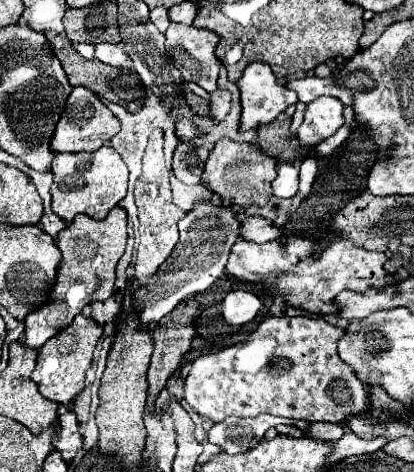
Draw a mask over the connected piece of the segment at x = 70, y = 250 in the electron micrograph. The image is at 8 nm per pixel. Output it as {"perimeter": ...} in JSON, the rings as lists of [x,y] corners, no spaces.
{"perimeter":[[[115,206],[105,220],[93,220],[85,214],[77,214],[75,220],[59,232],[55,244],[63,254],[63,262],[57,272],[57,284],[51,292],[51,302],[35,310],[25,318],[25,346],[39,350],[49,338],[67,328],[83,306],[95,300],[107,300],[113,294],[115,266],[125,252],[127,242],[127,212]]]}

